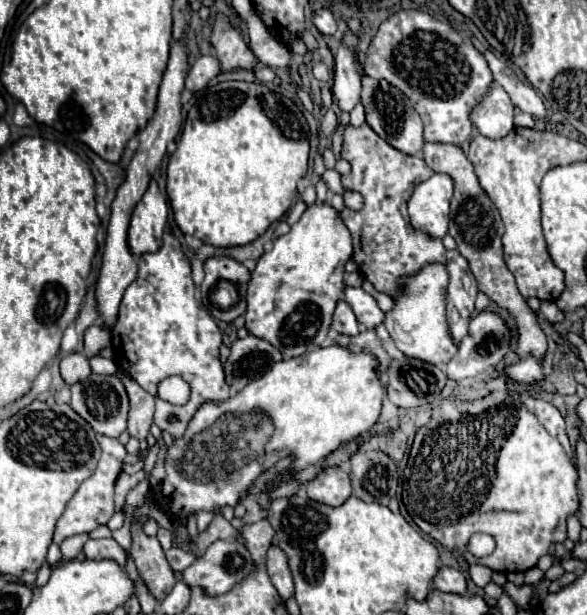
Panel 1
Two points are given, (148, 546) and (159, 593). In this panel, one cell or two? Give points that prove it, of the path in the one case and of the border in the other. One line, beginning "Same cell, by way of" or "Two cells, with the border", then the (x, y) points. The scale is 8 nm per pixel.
Same cell, by way of (155, 570)

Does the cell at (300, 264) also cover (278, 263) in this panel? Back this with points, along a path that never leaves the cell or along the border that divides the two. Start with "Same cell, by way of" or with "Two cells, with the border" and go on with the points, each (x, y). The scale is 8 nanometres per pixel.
Same cell, by way of (282, 261)

